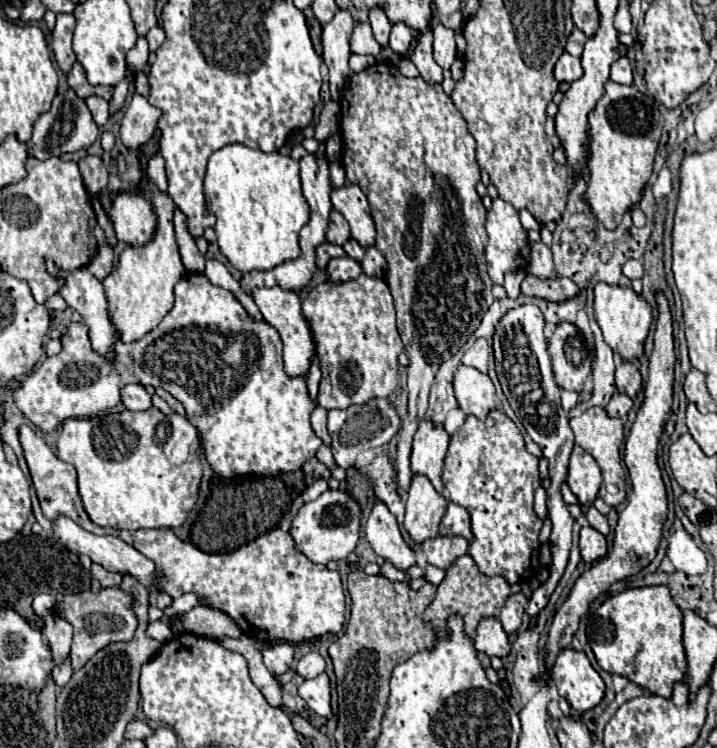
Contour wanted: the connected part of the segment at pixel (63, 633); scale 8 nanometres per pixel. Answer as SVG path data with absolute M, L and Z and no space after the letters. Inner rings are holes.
M49 615L49 617L45 617L45 631L43 633L45 633L45 637L47 637L49 645L51 645L51 653L55 657L55 667L59 669L65 663L65 659L69 657L73 629L61 617Z

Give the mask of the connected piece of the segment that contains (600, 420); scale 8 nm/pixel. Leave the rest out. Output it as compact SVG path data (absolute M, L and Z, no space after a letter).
M589 407L579 417L571 419L571 429L575 433L575 441L585 451L589 451L593 455L593 459L597 461L597 465L601 467L603 483L601 483L601 489L599 489L599 497L611 507L623 503L625 495L627 495L625 471L623 471L623 465L621 465L621 443L623 443L623 437L625 437L623 421L619 417L609 417L603 407Z

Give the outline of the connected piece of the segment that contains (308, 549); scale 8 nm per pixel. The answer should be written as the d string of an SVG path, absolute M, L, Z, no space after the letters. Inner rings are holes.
M327 489L315 501L305 503L293 519L291 537L301 553L305 553L313 563L329 563L345 559L359 543L361 527L361 507L347 491Z

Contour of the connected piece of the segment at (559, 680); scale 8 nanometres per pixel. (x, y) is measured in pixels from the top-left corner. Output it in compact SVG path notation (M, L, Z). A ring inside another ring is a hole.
M571 647L557 655L551 669L551 679L557 683L559 695L565 697L579 713L595 707L605 695L605 683L591 667L587 655Z

